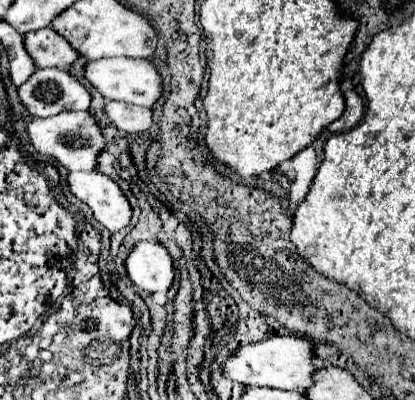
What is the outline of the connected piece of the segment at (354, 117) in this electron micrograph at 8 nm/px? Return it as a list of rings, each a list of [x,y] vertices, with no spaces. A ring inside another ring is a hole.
[[[345,91],[343,95],[345,95],[345,111],[337,121],[333,121],[329,125],[331,133],[349,131],[351,127],[361,123],[361,119],[363,119],[363,101],[361,101],[361,97],[355,91]]]

